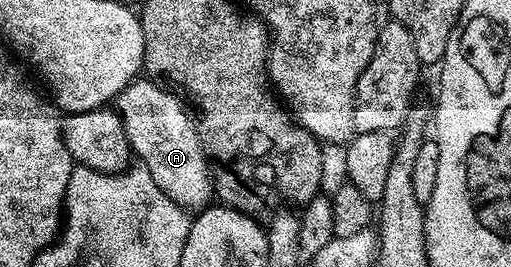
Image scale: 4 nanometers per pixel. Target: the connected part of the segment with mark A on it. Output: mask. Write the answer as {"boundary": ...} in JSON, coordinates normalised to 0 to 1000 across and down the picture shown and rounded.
{"boundary":[[[280,296],[258,300],[254,322],[221,378],[223,401],[241,449],[241,483],[249,506],[254,566],[262,581],[264,569],[272,581],[270,610],[292,637],[299,682],[307,682],[307,697],[315,697],[315,712],[323,712],[323,727],[333,749],[368,787],[395,787],[415,760],[417,693],[409,603],[389,528],[389,494],[382,483],[376,423],[368,416],[360,378],[341,341],[335,348],[325,345],[319,330],[309,330],[303,318],[309,311],[301,296]]]}

